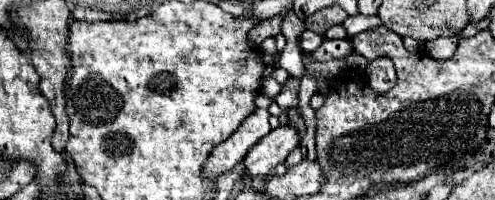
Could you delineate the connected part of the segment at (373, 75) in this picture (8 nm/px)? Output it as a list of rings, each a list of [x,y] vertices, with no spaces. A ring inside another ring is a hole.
[[[378,58],[374,62],[368,62],[368,86],[376,94],[386,94],[396,86],[396,70],[392,60]]]

